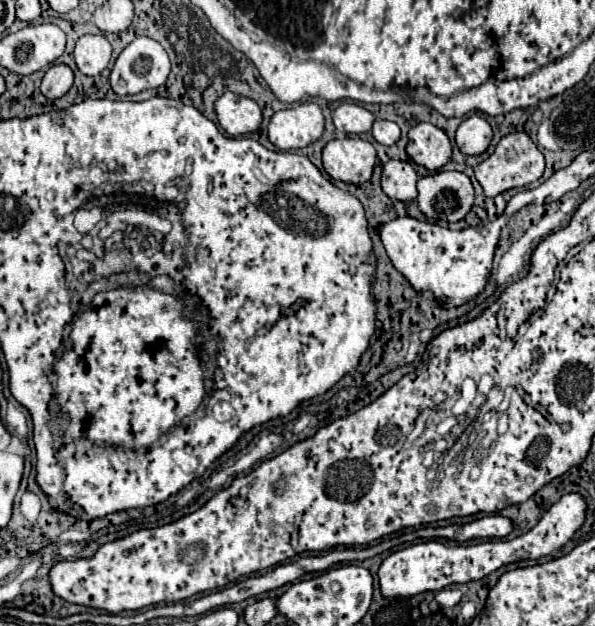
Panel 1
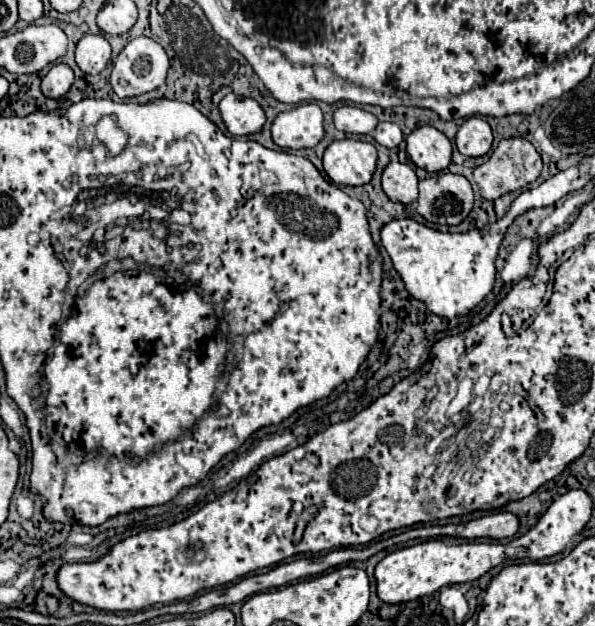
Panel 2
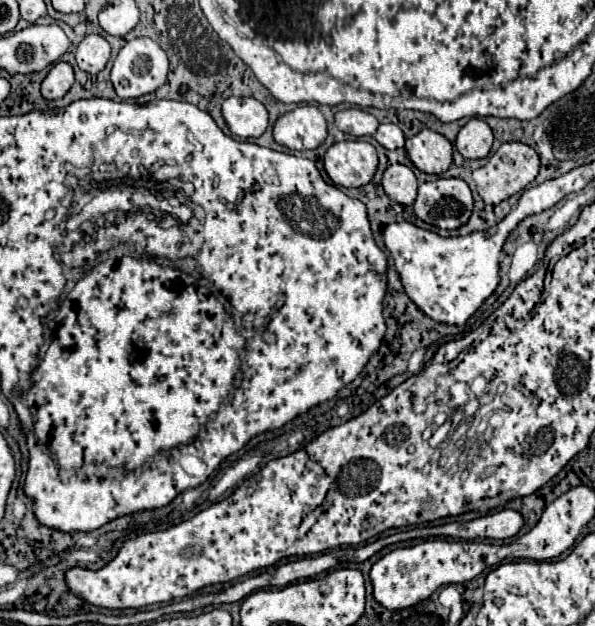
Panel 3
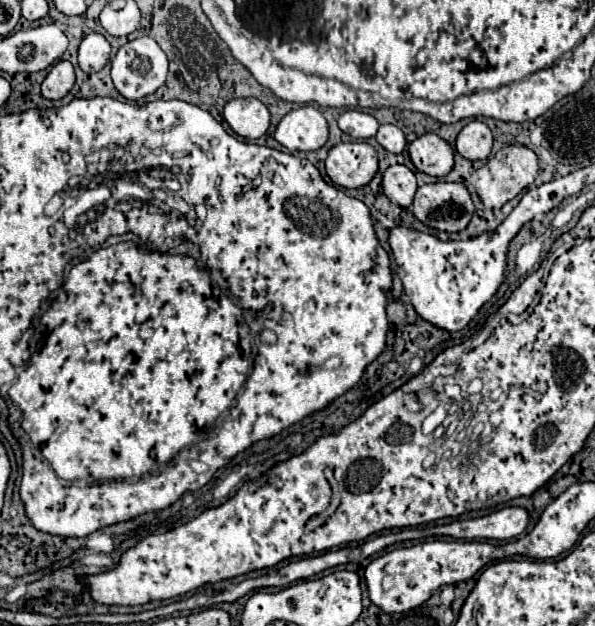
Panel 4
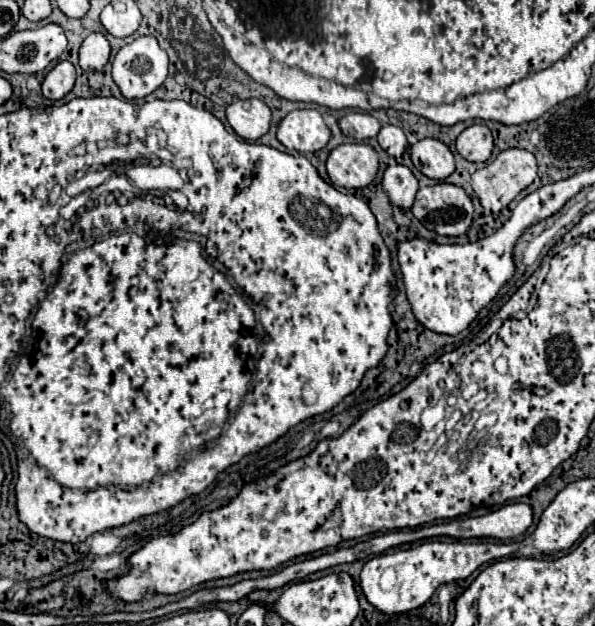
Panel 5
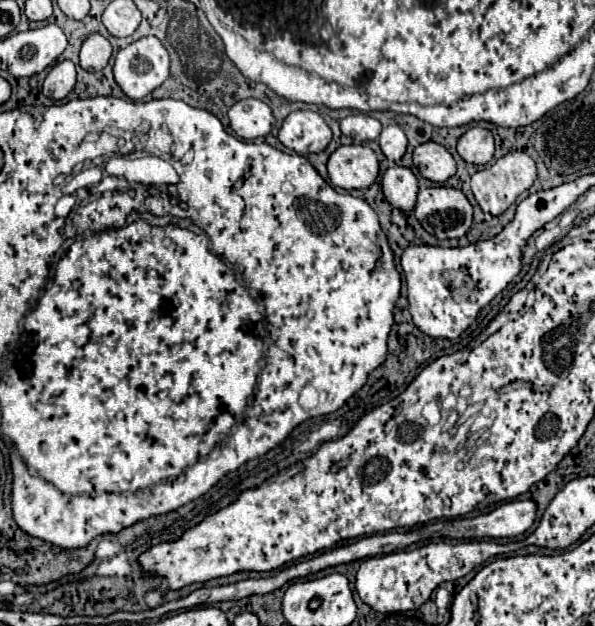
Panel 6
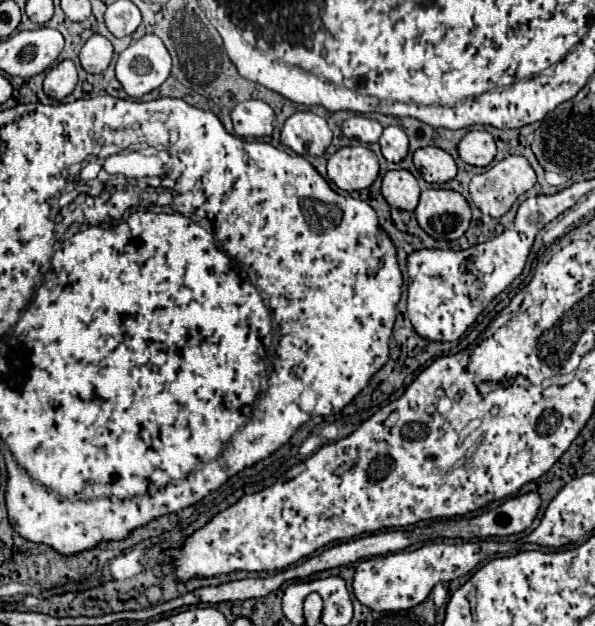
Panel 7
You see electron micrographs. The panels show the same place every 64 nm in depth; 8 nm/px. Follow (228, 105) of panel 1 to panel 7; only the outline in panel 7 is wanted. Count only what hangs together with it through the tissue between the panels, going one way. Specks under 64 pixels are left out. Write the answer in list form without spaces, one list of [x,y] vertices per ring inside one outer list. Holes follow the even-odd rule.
[[[246,100],[232,110],[232,122],[238,136],[270,136],[274,130],[274,110],[262,100]]]

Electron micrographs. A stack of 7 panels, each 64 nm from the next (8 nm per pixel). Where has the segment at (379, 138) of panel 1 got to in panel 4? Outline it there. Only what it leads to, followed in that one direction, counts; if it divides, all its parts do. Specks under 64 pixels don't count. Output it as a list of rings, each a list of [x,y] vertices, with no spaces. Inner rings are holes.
[[[382,124],[376,134],[376,140],[382,148],[386,148],[388,152],[394,152],[394,154],[400,154],[406,146],[404,132],[394,124]]]

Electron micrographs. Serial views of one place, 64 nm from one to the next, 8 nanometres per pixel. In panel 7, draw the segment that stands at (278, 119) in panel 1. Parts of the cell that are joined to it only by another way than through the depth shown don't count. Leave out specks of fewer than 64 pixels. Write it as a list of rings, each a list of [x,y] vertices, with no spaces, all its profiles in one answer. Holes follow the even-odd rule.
[[[296,112],[284,122],[282,142],[300,156],[322,156],[332,142],[332,130],[320,116],[312,112]]]

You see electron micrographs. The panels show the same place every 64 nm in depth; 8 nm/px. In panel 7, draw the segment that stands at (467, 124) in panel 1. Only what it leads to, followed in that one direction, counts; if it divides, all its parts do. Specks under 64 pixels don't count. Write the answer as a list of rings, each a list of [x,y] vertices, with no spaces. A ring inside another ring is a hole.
[[[472,130],[468,132],[458,144],[460,158],[470,166],[488,166],[496,156],[494,138],[486,130]]]

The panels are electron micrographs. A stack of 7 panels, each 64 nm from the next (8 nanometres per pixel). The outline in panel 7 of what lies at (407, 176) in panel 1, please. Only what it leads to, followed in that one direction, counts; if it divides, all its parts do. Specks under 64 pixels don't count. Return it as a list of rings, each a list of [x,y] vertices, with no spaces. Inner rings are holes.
[[[390,170],[382,180],[382,196],[392,208],[414,210],[418,206],[418,180],[408,170]]]

